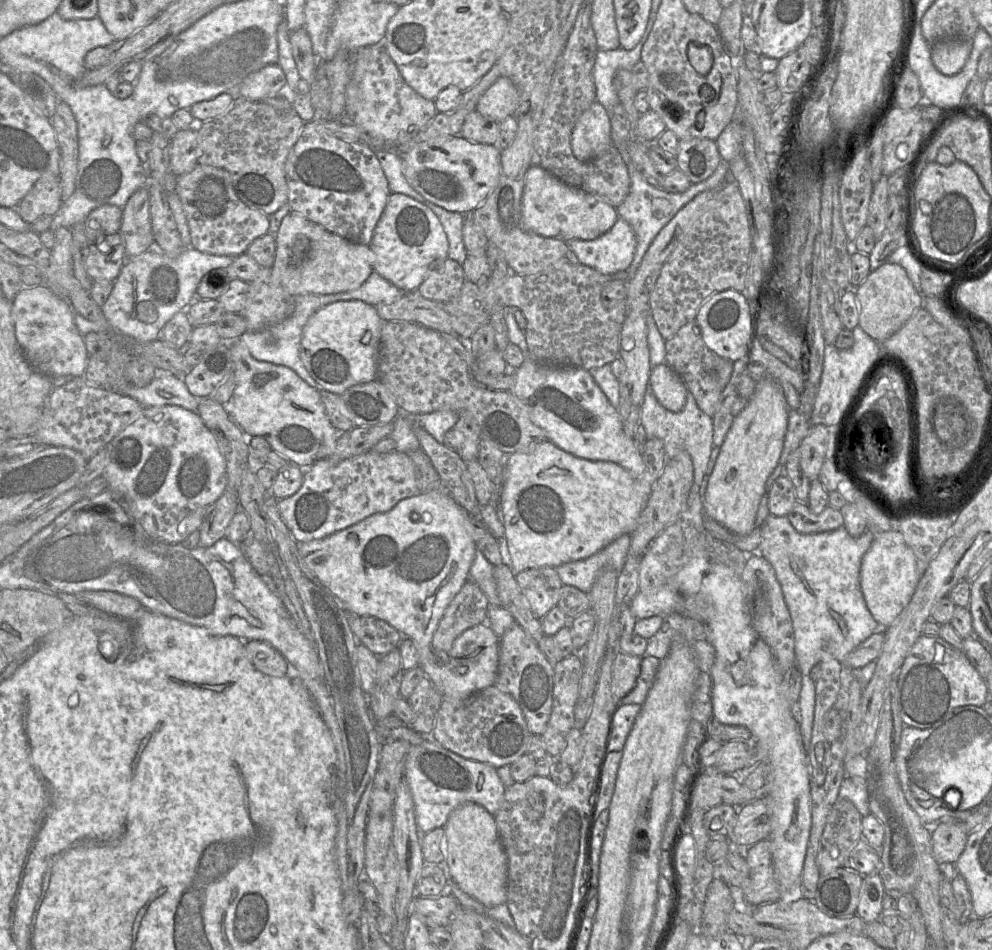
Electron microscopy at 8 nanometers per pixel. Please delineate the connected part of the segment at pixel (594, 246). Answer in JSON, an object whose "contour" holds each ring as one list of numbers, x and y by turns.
{"contour":[[619,217,610,230,593,240,573,239,569,248,575,252,579,262,606,275,616,275,629,269,636,249,636,236,630,224]]}

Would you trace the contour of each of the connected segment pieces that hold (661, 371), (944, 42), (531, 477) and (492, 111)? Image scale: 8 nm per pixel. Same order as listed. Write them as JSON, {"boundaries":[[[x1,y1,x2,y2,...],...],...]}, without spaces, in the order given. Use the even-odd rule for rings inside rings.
{"boundaries":[[[666,363,652,367,649,386,665,409,680,412,684,408,688,390,682,378]],[[942,39,931,44,931,57,936,69,946,76,960,72,966,64,973,39]],[[549,440,536,443,528,450,508,455,500,507,513,574,530,568,556,568,588,558,621,535,631,534,638,525,652,489,652,486,633,477,614,462,576,457]],[[500,76,479,98,476,110,497,122,513,115,519,105,519,93,506,76]]]}

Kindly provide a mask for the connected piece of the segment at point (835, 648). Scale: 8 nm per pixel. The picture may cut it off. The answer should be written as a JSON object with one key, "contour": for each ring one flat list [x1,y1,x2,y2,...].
{"contour":[[769,514,761,525,761,544,758,554,766,558,774,568,793,622,795,665,802,675,802,687,798,699,801,714,800,733,806,752,811,743,815,711,816,682,810,677,811,669,822,659,835,658,842,662,859,644,876,633,878,628,878,623,867,608,859,579,861,560,873,540,874,534,868,530,859,537,851,537,844,525,834,531,802,534,796,531,787,516]]}

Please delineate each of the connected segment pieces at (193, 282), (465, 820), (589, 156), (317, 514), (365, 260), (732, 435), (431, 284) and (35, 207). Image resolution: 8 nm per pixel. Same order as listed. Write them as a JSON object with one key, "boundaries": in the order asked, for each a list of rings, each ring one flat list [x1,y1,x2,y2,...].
{"boundaries":[[[177,193,168,196,167,202,186,248,176,257,170,257,156,248,126,260,114,281,108,299,101,306,113,330,139,341,159,339,164,325,176,313,185,311,196,299,196,290,202,277,213,269,228,268,235,258,216,256,191,248,189,225]],[[465,802,450,813,443,828,447,852,445,861,451,880,487,907,506,903,507,855,500,842,494,816,479,804]],[[593,102,578,118,571,136,574,156,589,161,600,156,612,144,611,122,606,109]],[[372,450,360,455,334,460,324,458,304,470,303,483,299,490,277,502,279,515,297,543,325,538,337,531,350,527,369,516,391,510,399,501,418,495,416,465,406,453,394,450,376,454]],[[295,212,283,218,275,240,272,270,278,270,279,281,292,296,350,292,359,288,374,271,375,253,370,245,352,242]],[[763,378,757,382,745,408,734,417,720,447,705,492,703,512,734,534,748,535,755,528,766,481,777,466,783,450,789,410,779,383,772,378]],[[451,259,436,260,417,292,428,300,447,302,455,298,466,281,462,264]],[[43,175,17,206,21,218,32,224,42,215,55,216,62,204,59,179,54,175]]]}

